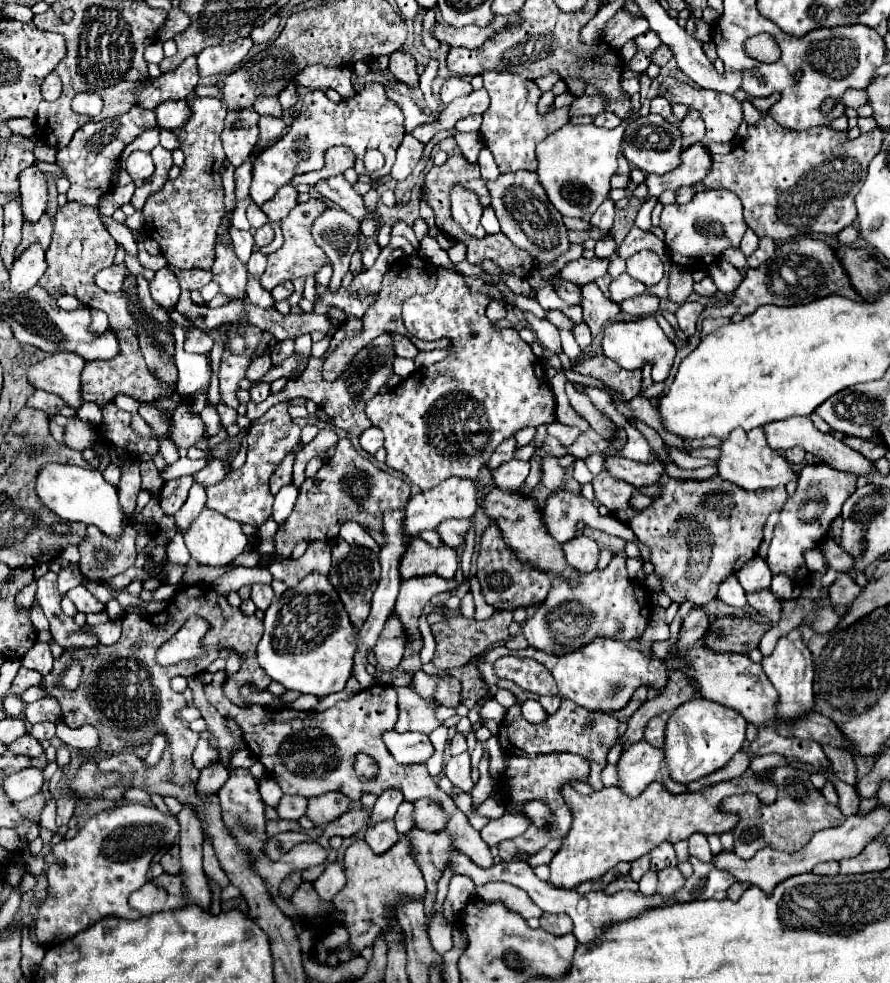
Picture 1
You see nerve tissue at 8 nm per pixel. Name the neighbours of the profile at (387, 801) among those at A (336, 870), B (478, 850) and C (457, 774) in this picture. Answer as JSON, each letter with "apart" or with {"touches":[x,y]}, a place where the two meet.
{"A":"apart","B":{"touches":[391,788]},"C":"apart"}

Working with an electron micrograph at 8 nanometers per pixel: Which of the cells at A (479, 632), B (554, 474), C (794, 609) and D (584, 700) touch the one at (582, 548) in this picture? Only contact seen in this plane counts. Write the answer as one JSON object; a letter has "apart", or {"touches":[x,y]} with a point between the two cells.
{"A":"apart","B":"apart","C":"apart","D":"apart"}

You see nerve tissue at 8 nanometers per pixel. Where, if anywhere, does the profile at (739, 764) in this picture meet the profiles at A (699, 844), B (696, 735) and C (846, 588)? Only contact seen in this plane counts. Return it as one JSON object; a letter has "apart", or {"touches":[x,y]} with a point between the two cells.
{"A":"apart","B":{"touches":[724,767]},"C":"apart"}

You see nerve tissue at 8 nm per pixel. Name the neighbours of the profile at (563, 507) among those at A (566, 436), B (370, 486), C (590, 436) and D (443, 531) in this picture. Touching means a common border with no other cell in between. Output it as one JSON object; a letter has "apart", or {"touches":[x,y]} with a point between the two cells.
{"A":"apart","B":"apart","C":"apart","D":"apart"}

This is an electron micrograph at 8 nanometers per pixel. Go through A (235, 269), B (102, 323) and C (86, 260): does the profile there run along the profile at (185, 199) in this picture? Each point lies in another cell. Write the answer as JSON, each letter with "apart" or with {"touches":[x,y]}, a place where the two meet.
{"A":{"touches":[214,254]},"B":"apart","C":"apart"}

